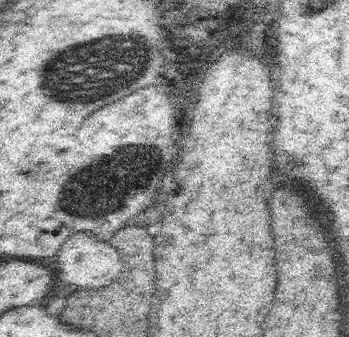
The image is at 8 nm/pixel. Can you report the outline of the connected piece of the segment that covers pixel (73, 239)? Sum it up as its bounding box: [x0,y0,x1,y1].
[56,231,124,289]

